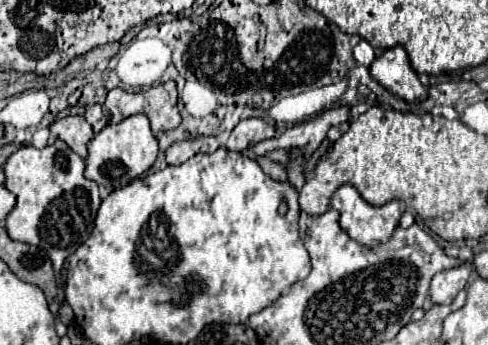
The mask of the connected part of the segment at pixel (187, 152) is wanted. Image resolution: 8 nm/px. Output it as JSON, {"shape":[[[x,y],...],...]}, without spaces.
{"shape":[[[206,138],[174,142],[166,150],[166,162],[168,164],[182,164],[182,162],[186,162],[188,158],[192,158],[192,156],[196,156],[200,152],[208,152],[208,140]]]}

